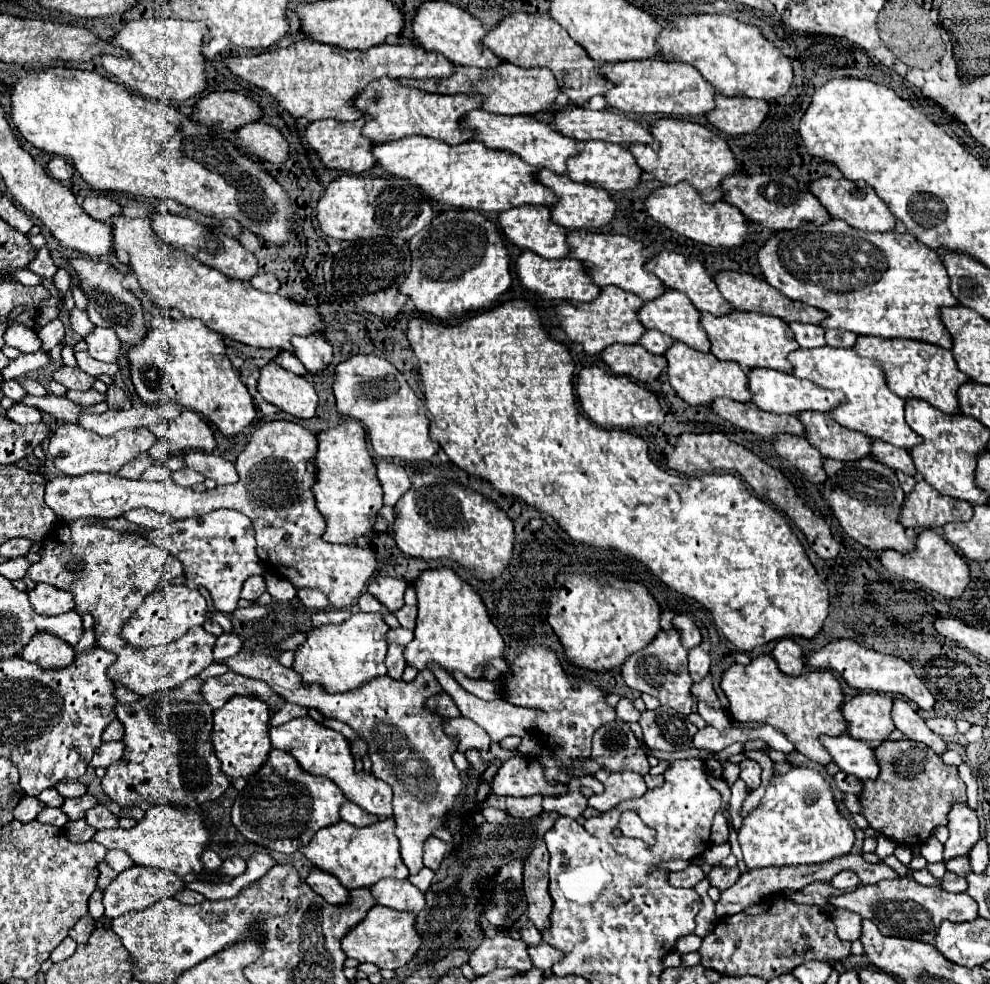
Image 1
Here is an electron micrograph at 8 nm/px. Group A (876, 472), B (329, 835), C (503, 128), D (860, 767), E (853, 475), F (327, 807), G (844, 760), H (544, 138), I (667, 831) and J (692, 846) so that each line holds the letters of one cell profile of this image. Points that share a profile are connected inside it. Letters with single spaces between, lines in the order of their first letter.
A E
B
C H
D G
F
I J

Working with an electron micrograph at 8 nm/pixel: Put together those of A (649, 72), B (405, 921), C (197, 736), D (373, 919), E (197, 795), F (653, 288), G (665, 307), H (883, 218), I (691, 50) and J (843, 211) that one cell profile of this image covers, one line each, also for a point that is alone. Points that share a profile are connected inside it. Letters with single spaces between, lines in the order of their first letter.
A
B D
C E
F
G
H J
I

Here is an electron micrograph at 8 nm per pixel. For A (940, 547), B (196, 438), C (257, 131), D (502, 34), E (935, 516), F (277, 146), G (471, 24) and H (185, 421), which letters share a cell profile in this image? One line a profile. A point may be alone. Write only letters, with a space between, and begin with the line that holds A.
A
B H
C F
D
E
G

